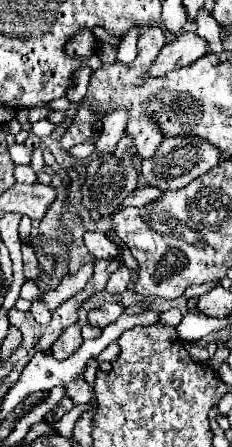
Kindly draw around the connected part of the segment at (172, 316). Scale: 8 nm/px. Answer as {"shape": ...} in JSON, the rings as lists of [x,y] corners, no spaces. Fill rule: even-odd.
{"shape":[[[171,308],[159,314],[159,324],[169,324],[169,326],[177,326],[181,322],[181,312],[177,308]]]}

